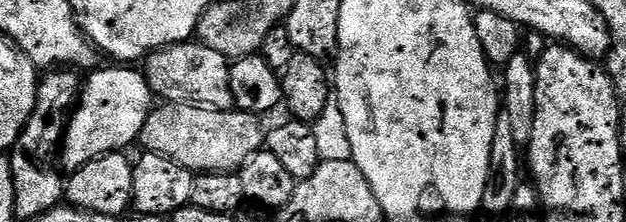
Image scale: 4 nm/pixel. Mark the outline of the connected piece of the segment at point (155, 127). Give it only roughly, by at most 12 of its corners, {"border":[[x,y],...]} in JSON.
{"border":[[162,103],[141,148],[199,173],[233,173],[264,145],[241,109]]}

